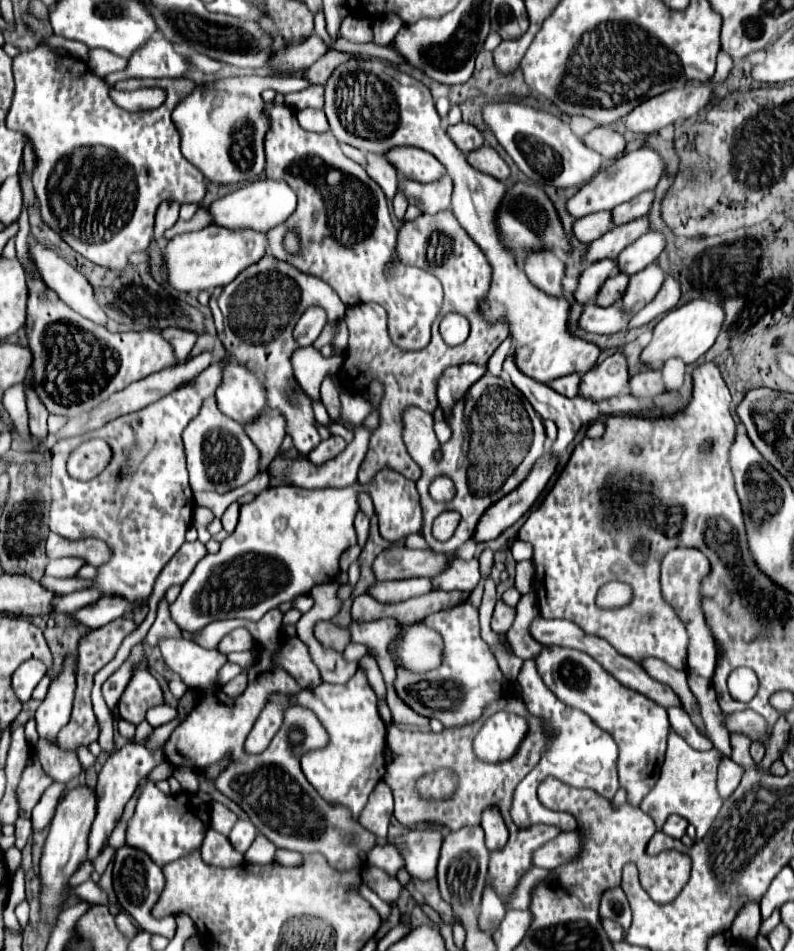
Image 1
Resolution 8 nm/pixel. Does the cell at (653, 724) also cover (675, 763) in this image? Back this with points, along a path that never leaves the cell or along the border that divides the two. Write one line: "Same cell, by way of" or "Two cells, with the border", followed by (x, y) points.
Two cells, with the border (639, 808), (641, 802), (650, 794), (652, 787), (654, 787), (659, 779), (661, 768), (665, 761), (667, 732), (670, 726)

